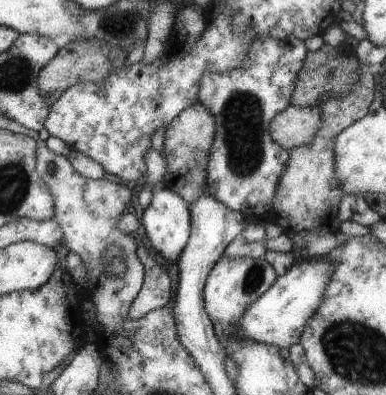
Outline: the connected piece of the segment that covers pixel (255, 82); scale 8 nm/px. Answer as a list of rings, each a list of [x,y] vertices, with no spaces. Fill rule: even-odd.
[[[260,37],[252,43],[244,67],[230,73],[204,75],[200,101],[216,117],[216,141],[208,161],[210,195],[240,211],[249,222],[276,222],[276,216],[262,215],[273,209],[280,179],[287,171],[290,152],[272,138],[272,119],[292,105],[296,79],[303,71],[308,49],[295,40],[282,42]]]

